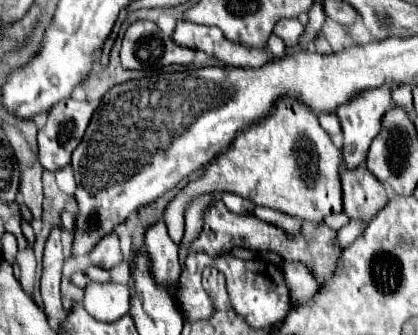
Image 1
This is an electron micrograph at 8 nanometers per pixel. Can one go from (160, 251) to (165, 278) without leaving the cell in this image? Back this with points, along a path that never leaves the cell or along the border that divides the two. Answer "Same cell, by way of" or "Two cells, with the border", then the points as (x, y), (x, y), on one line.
Same cell, by way of (161, 259)

